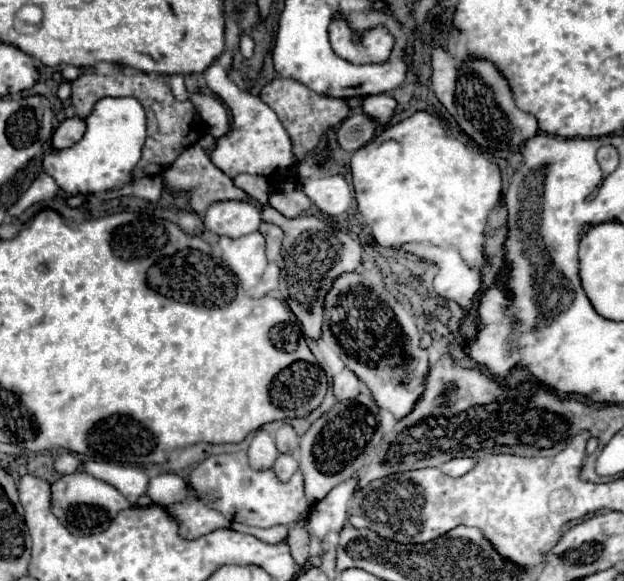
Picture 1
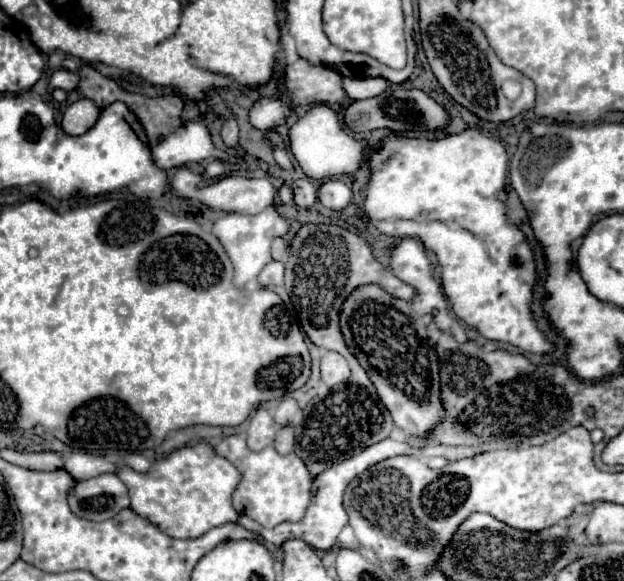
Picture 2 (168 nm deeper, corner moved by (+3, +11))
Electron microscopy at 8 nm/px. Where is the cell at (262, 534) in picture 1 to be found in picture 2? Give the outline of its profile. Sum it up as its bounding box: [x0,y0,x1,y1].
[240,440,426,550]

